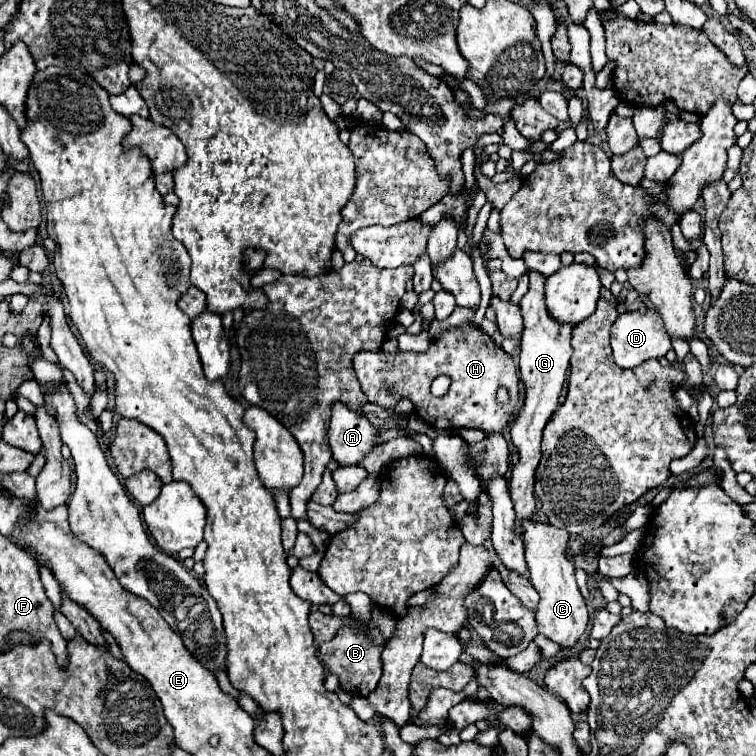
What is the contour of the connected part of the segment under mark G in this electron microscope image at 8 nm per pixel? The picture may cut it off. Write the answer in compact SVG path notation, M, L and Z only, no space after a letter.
M529 271L529 291L521 299L521 315L525 321L525 329L521 335L521 355L519 355L519 371L521 379L525 383L525 405L521 407L517 419L511 425L511 439L513 445L519 451L519 463L511 471L511 499L515 503L515 515L517 515L517 529L521 527L521 519L529 519L535 509L535 499L533 499L533 483L535 483L535 469L541 459L541 435L551 419L553 411L557 409L557 399L561 395L563 383L567 379L567 369L571 361L571 333L573 325L563 325L561 321L555 321L555 317L549 317L547 305L543 301L543 289L547 277L539 271Z

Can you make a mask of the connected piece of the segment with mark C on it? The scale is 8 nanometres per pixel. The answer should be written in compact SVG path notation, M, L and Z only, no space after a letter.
M523 521L523 543L525 543L525 561L529 567L529 581L539 591L541 601L535 613L537 629L545 637L553 639L561 647L573 647L583 635L589 623L589 611L585 599L579 593L575 581L575 563L567 557L571 535L563 529L555 529L547 523Z

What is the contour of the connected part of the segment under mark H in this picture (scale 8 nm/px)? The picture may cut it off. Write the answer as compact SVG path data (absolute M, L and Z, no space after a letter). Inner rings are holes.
M471 323L441 333L425 353L399 351L389 355L383 351L361 351L353 357L353 367L369 403L391 407L401 397L407 397L415 405L415 413L437 429L471 427L489 433L487 425L491 425L491 433L503 433L515 417L519 403L519 379L511 355L507 355L489 335ZM437 375L451 377L451 387L443 397L435 397L429 391ZM499 385L509 389L509 405L497 403L495 395Z

